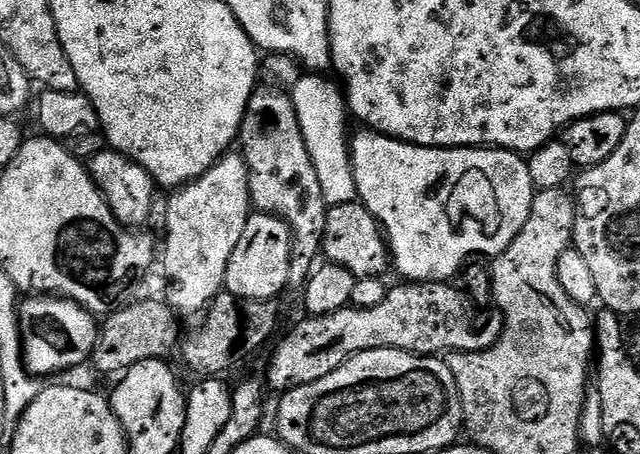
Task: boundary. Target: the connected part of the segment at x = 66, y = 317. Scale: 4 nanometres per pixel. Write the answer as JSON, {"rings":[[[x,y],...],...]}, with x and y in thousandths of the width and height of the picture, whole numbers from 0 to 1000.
{"rings":[[[48,648],[33,661],[28,705],[34,716],[34,771],[41,813],[55,830],[109,817],[139,793],[153,756],[156,711],[133,676],[81,650]]]}

